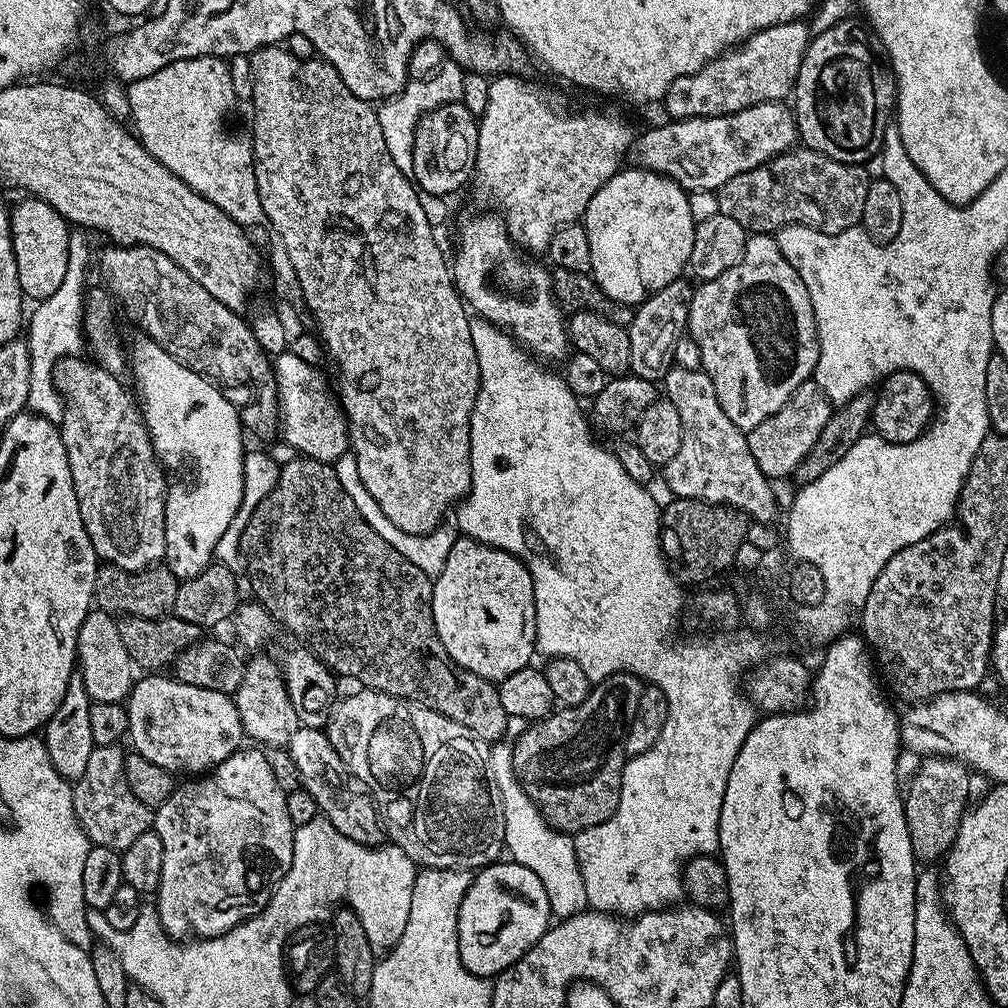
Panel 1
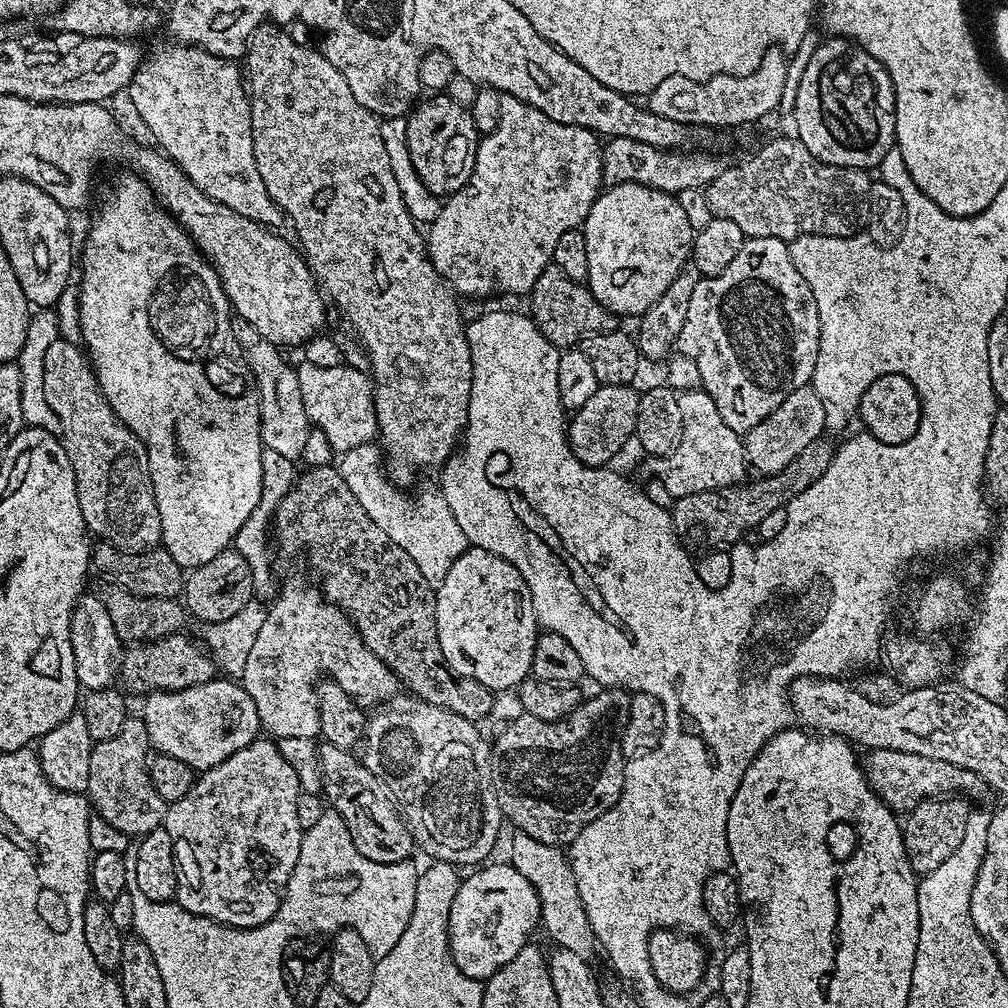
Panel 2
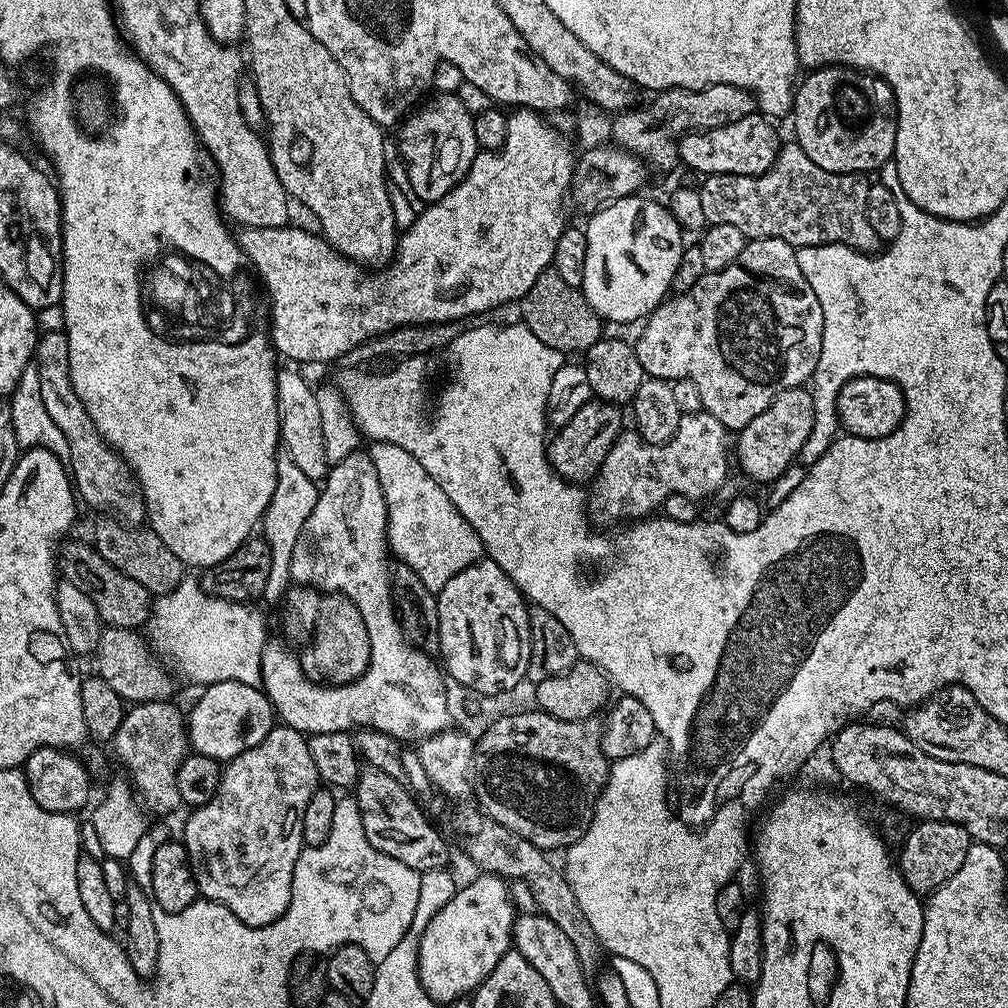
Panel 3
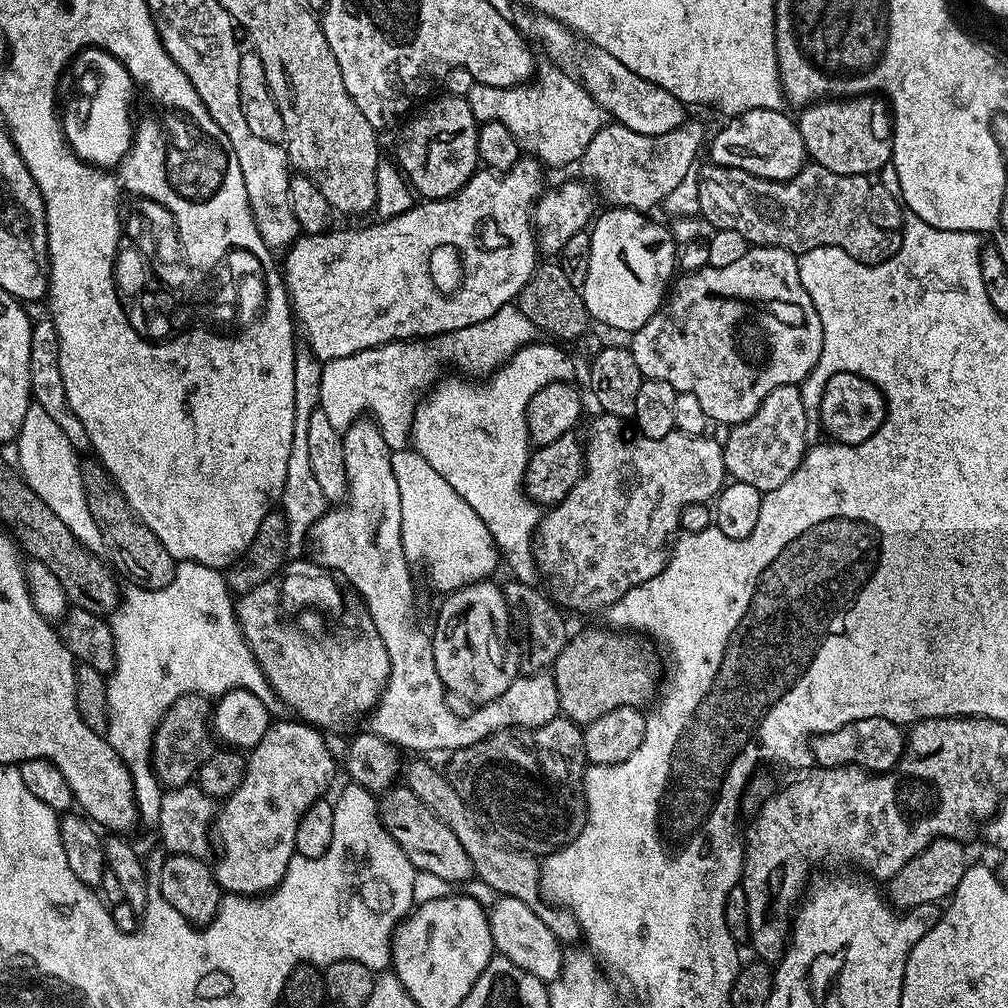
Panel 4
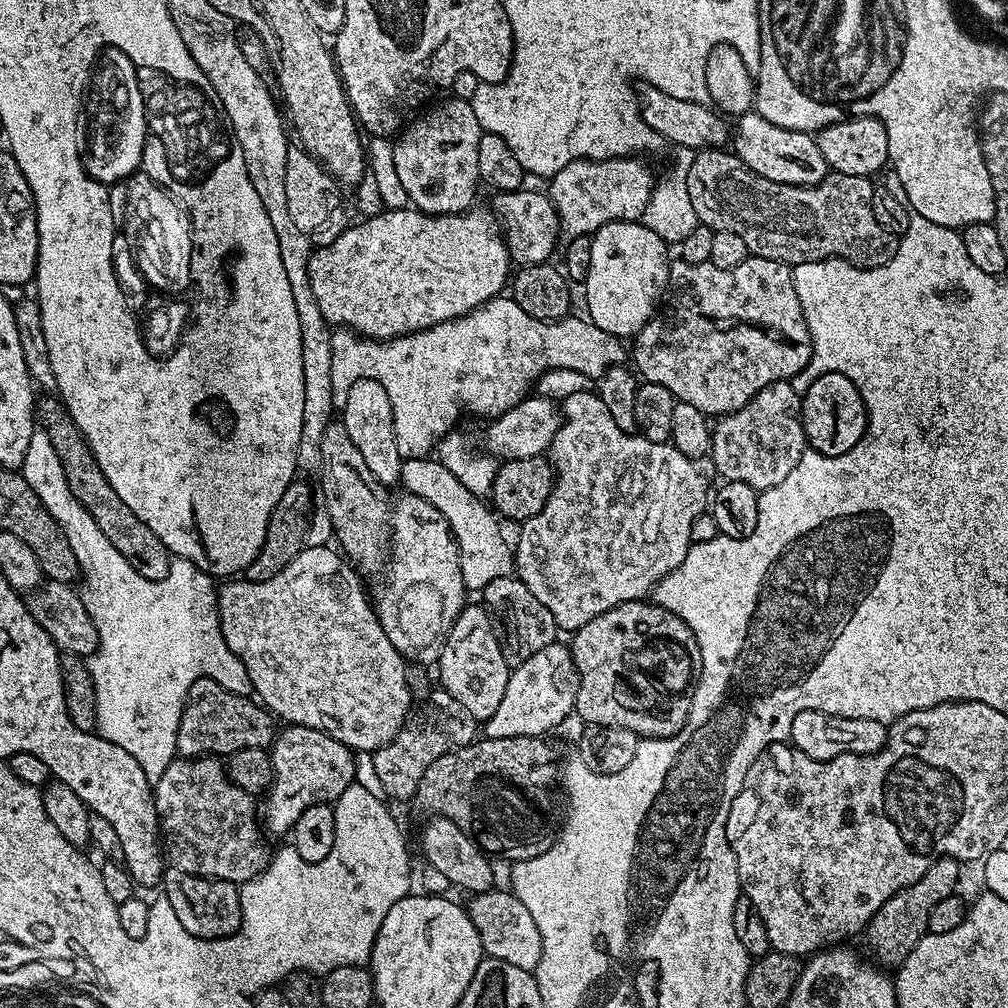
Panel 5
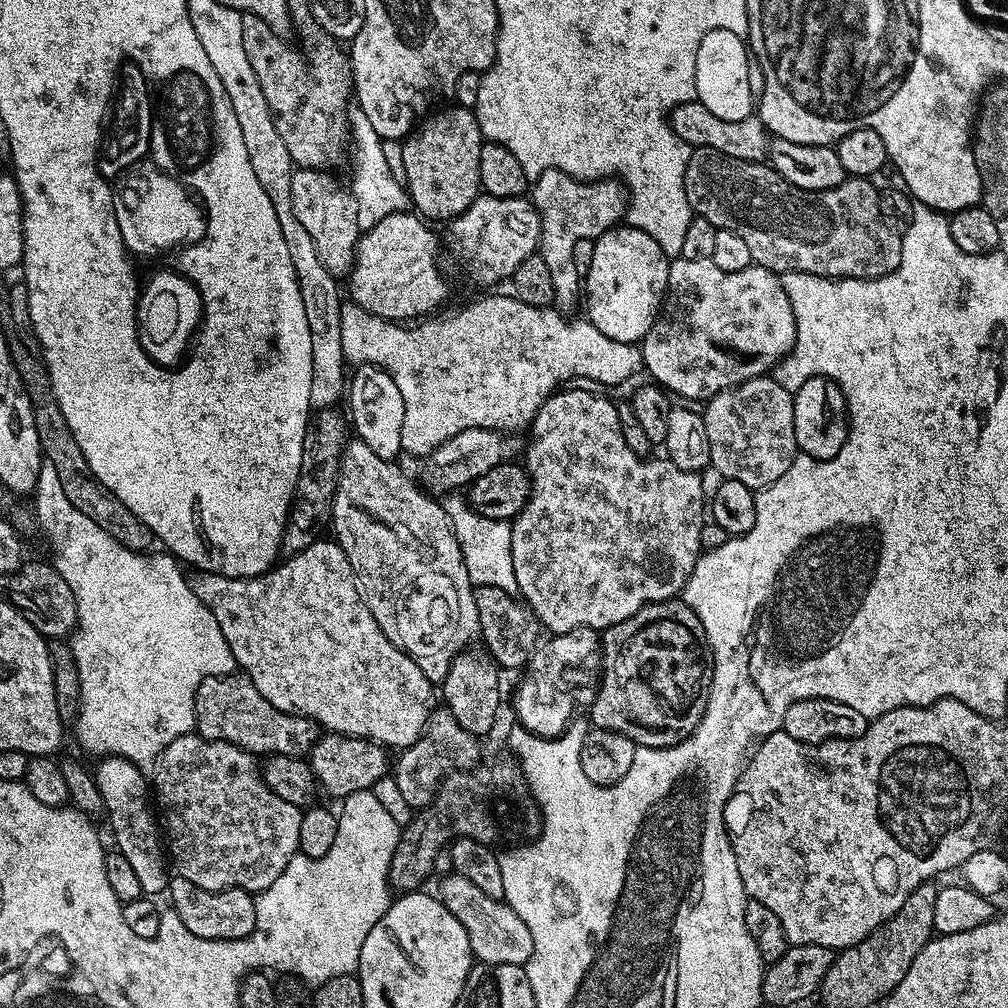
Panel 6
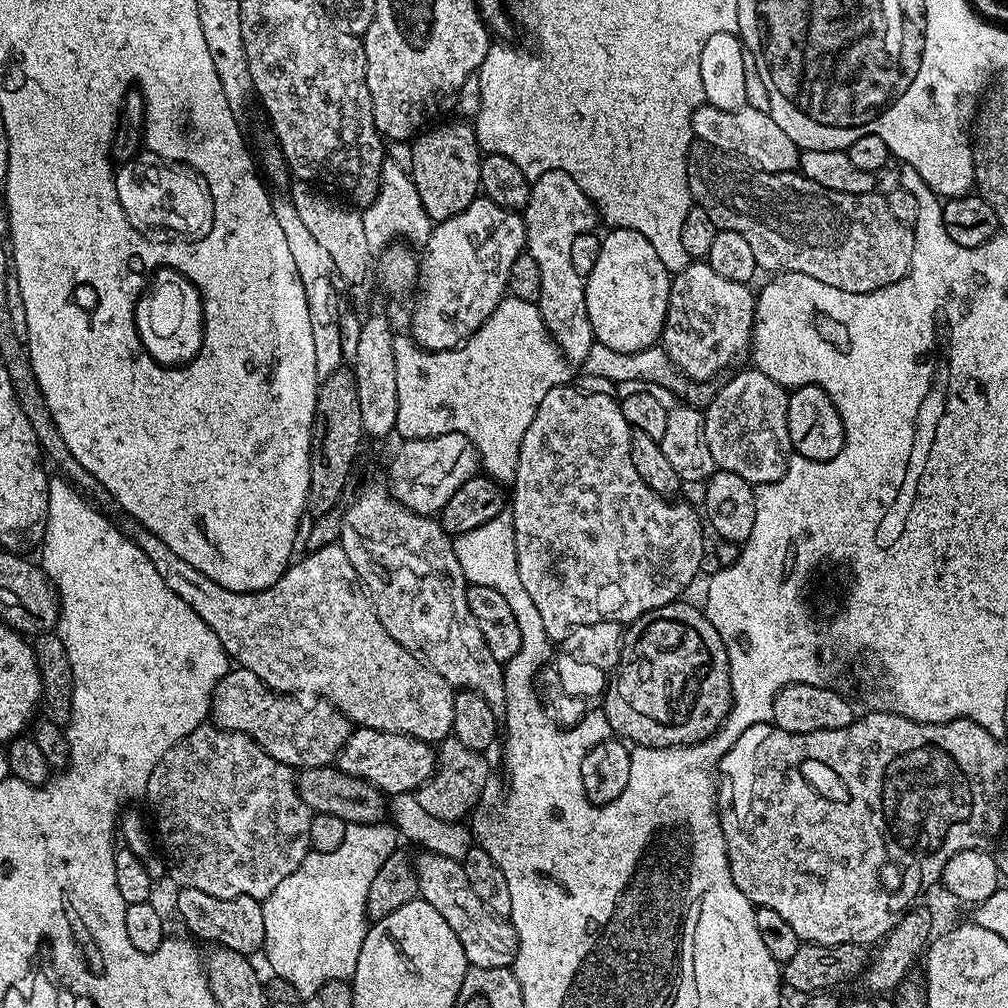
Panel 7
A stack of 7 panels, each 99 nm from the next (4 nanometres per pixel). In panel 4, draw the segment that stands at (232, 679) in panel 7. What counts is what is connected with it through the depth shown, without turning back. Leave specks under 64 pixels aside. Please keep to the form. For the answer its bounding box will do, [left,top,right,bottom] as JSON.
[150,692,214,789]

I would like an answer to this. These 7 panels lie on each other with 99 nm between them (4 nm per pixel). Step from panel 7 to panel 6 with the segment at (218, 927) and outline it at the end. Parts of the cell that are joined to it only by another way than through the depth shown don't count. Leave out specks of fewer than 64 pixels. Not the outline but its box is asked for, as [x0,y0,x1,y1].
[166,875,254,940]

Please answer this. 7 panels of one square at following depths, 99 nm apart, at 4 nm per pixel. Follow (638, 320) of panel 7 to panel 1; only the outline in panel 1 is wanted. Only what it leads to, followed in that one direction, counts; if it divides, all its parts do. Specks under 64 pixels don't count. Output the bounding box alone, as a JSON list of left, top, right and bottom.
[582,166,697,306]

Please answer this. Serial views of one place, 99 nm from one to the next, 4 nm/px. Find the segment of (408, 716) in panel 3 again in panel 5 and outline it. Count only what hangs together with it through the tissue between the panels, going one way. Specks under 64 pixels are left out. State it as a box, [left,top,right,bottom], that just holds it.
[342,380,580,738]

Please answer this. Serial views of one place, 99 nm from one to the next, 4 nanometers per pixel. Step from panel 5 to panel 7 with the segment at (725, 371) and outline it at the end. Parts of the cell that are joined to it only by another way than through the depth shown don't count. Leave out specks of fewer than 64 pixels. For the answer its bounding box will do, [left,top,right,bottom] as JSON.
[662,262,756,382]

